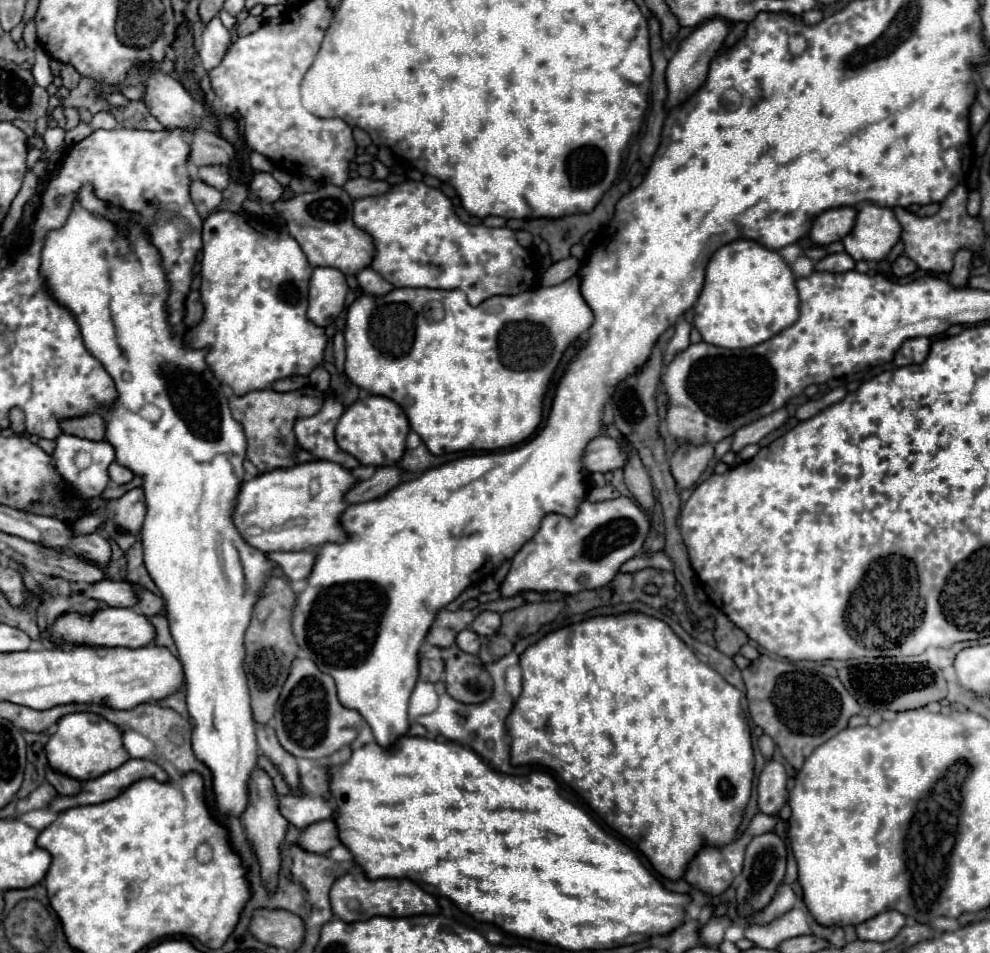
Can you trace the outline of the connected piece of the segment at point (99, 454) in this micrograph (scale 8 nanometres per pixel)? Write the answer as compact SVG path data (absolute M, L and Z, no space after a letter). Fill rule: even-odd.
M61 433L55 441L57 441L57 447L53 451L53 459L55 459L57 473L61 475L65 487L67 487L65 499L77 497L77 499L89 501L89 499L99 497L109 483L107 467L115 459L115 449L111 447L111 443L89 441L89 439L81 439L81 437L75 437L75 435L65 435L65 433Z

